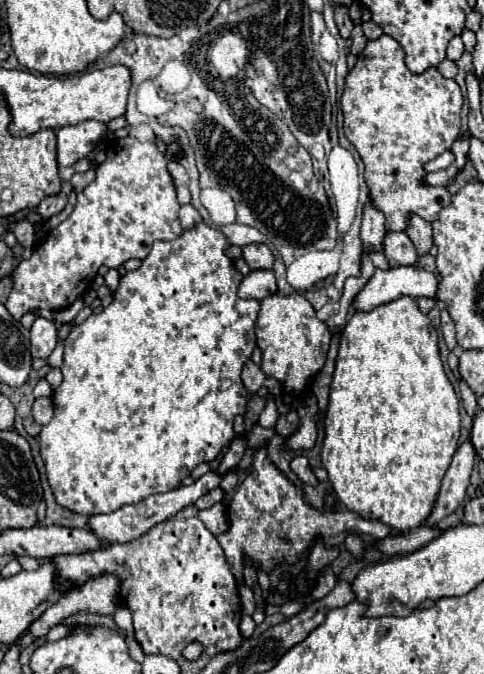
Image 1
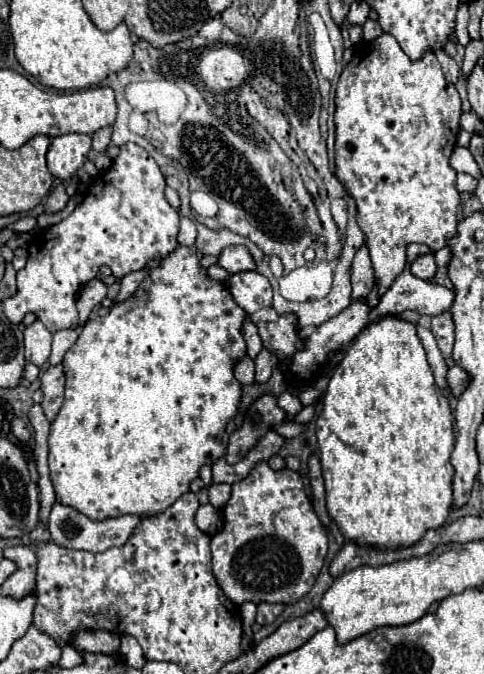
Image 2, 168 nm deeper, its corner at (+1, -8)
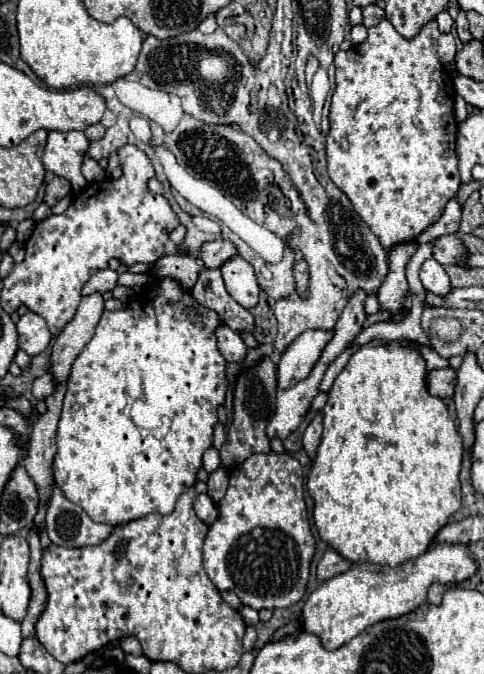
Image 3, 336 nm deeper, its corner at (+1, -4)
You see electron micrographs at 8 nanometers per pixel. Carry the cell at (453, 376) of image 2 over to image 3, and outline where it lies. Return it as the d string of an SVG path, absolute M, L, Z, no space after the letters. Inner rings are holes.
M453 368L427 372L427 390L431 396L449 398L449 396L453 396L455 384L457 384L457 372Z

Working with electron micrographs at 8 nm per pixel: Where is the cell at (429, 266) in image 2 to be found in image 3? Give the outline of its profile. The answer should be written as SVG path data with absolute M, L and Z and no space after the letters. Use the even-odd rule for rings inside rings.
M433 258L423 262L421 282L423 282L425 290L435 294L435 296L447 296L451 292L451 284L449 284L449 276L447 276L445 268Z

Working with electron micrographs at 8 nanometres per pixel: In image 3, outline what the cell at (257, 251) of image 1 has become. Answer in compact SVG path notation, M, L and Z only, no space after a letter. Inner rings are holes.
M223 238L213 240L213 242L205 242L199 248L199 258L203 260L203 264L207 268L219 268L221 262L225 262L225 258L231 258L235 254L237 254L235 246L229 240L223 240Z

